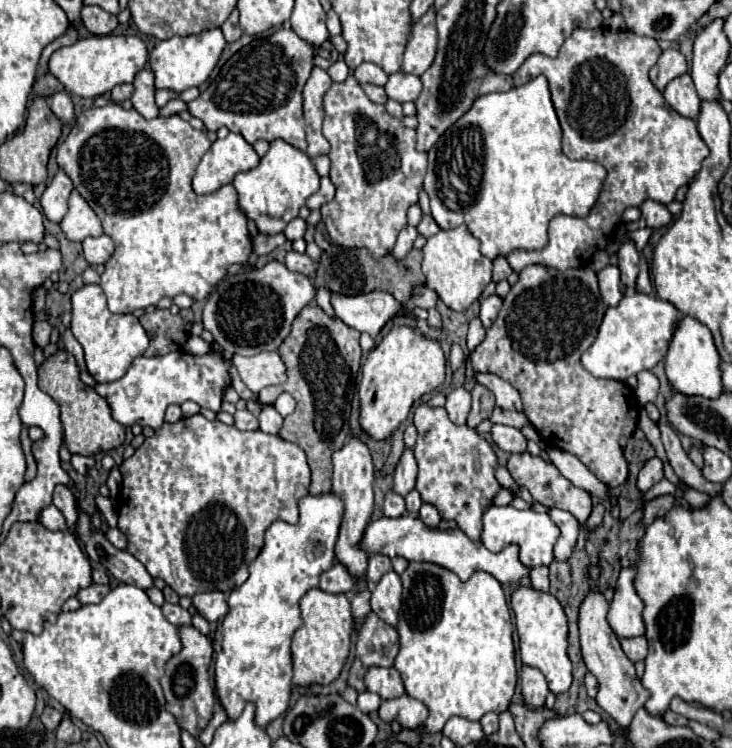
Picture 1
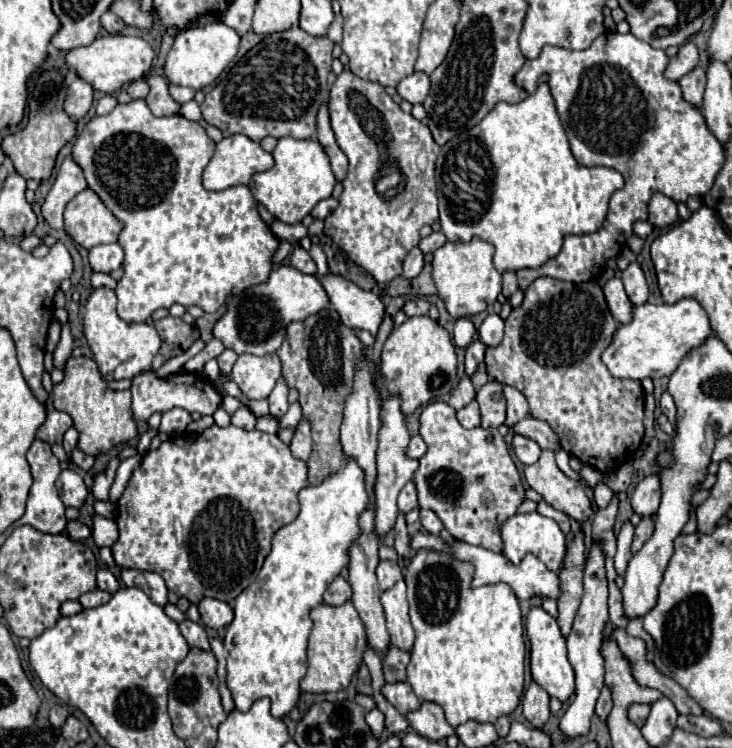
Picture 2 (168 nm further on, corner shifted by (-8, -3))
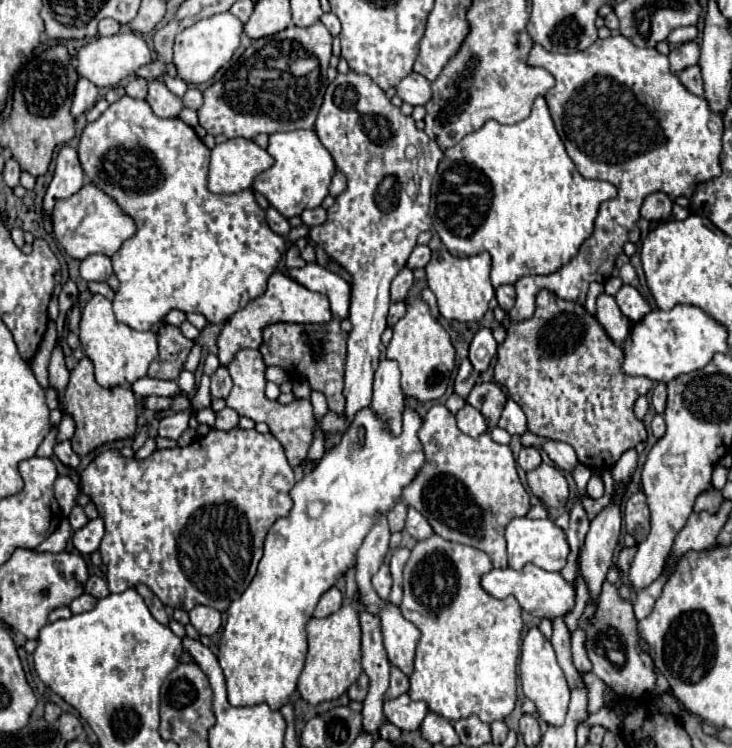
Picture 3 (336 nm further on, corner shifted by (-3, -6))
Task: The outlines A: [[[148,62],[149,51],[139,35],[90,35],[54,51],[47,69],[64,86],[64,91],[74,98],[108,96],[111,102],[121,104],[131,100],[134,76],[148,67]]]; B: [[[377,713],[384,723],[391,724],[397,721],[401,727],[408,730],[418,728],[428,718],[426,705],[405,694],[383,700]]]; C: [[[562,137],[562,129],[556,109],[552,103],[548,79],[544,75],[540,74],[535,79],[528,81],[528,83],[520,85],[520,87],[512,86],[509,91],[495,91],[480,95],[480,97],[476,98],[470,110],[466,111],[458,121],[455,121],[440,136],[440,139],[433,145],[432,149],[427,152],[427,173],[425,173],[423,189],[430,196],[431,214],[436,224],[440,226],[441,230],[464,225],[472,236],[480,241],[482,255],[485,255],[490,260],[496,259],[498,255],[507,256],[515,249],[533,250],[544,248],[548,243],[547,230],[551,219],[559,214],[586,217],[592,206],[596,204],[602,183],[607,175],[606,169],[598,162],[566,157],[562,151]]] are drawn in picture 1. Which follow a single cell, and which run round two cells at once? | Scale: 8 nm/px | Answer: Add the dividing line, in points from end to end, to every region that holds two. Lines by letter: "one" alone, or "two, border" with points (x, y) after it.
A: two, border (132, 84), (129, 82), (116, 84), (108, 95)
B: one
C: one

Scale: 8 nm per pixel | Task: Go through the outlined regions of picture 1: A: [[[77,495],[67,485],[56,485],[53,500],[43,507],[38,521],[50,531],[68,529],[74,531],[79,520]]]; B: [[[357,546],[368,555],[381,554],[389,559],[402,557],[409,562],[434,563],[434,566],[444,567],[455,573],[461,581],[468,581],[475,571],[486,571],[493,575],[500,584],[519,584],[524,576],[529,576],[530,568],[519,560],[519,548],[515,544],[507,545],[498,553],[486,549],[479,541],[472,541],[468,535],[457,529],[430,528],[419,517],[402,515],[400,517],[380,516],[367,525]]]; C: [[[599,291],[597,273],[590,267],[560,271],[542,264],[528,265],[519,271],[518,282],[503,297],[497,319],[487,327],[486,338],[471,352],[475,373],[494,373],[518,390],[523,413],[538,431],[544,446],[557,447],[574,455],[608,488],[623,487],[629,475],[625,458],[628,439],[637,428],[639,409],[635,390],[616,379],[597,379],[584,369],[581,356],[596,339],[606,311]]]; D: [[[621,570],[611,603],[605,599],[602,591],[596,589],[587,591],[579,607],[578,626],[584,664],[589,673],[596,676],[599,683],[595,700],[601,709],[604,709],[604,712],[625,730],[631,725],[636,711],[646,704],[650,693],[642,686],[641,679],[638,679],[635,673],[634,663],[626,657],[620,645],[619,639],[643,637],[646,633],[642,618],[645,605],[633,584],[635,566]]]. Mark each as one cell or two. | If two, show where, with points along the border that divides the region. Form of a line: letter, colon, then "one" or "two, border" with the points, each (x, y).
A: two, border (51, 504), (63, 516), (65, 523), (69, 527)
B: one
C: one
D: two, border (610, 603), (606, 620), (611, 630), (619, 638)

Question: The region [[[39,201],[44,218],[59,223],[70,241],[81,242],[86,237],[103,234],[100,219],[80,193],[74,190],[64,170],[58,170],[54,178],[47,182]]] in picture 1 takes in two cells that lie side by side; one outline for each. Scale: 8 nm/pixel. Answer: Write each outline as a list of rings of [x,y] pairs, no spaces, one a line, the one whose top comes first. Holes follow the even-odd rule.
[[[58,170],[53,179],[45,185],[45,191],[39,199],[41,212],[49,221],[60,223],[69,208],[69,195],[74,190],[72,181],[64,170]]]
[[[78,191],[69,195],[69,208],[59,223],[61,230],[70,241],[81,242],[86,237],[99,237],[103,234],[100,219]]]

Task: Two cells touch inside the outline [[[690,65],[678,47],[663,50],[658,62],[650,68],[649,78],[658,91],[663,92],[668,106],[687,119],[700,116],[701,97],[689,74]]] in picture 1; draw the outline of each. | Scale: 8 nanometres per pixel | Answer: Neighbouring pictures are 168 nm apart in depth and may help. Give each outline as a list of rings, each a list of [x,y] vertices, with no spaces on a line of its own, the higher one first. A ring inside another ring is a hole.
[[[674,46],[662,51],[658,62],[650,68],[649,78],[658,91],[664,92],[670,81],[689,70],[690,65],[684,55]]]
[[[689,72],[670,81],[663,96],[668,106],[675,109],[682,117],[697,120],[700,116],[702,100],[696,92]]]

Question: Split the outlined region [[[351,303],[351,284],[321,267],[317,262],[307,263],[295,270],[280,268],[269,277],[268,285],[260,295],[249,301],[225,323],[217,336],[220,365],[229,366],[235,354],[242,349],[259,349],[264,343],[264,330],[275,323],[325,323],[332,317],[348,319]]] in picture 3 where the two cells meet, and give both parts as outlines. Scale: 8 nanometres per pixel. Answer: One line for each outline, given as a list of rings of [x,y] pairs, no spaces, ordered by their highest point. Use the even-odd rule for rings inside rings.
[[[317,262],[307,263],[305,267],[285,270],[286,275],[310,289],[328,297],[331,314],[340,320],[348,319],[351,303],[351,284],[321,267]]]
[[[280,268],[269,277],[268,285],[260,295],[249,301],[243,309],[237,311],[225,323],[217,336],[218,359],[220,365],[229,366],[235,354],[242,349],[259,349],[264,343],[264,330],[275,323],[325,323],[334,317],[331,314],[327,296],[307,289],[301,283],[286,275]]]

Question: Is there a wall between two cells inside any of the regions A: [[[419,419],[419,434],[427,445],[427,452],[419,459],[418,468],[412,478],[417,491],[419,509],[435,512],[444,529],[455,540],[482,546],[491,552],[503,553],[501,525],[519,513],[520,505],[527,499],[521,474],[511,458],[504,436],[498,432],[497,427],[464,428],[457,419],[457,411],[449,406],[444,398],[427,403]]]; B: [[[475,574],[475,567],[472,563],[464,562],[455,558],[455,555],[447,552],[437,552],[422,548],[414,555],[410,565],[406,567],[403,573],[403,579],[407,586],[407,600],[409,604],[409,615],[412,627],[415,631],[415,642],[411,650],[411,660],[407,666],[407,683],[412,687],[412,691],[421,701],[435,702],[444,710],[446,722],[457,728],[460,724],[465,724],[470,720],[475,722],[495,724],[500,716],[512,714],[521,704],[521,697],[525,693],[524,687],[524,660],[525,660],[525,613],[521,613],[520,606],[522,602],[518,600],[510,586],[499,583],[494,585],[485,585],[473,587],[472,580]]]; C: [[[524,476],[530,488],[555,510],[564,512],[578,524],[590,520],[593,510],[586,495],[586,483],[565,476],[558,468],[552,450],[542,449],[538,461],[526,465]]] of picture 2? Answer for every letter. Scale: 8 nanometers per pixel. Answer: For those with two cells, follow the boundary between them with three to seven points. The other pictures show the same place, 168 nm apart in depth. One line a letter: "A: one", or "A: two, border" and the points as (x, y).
A: one
B: one
C: one

